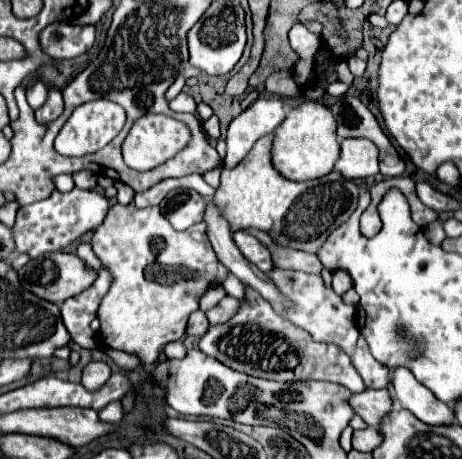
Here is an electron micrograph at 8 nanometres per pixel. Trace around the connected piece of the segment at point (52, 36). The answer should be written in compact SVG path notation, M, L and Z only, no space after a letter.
M70 22L50 24L40 34L42 50L52 58L76 58L86 54L96 40L96 26L80 26Z

